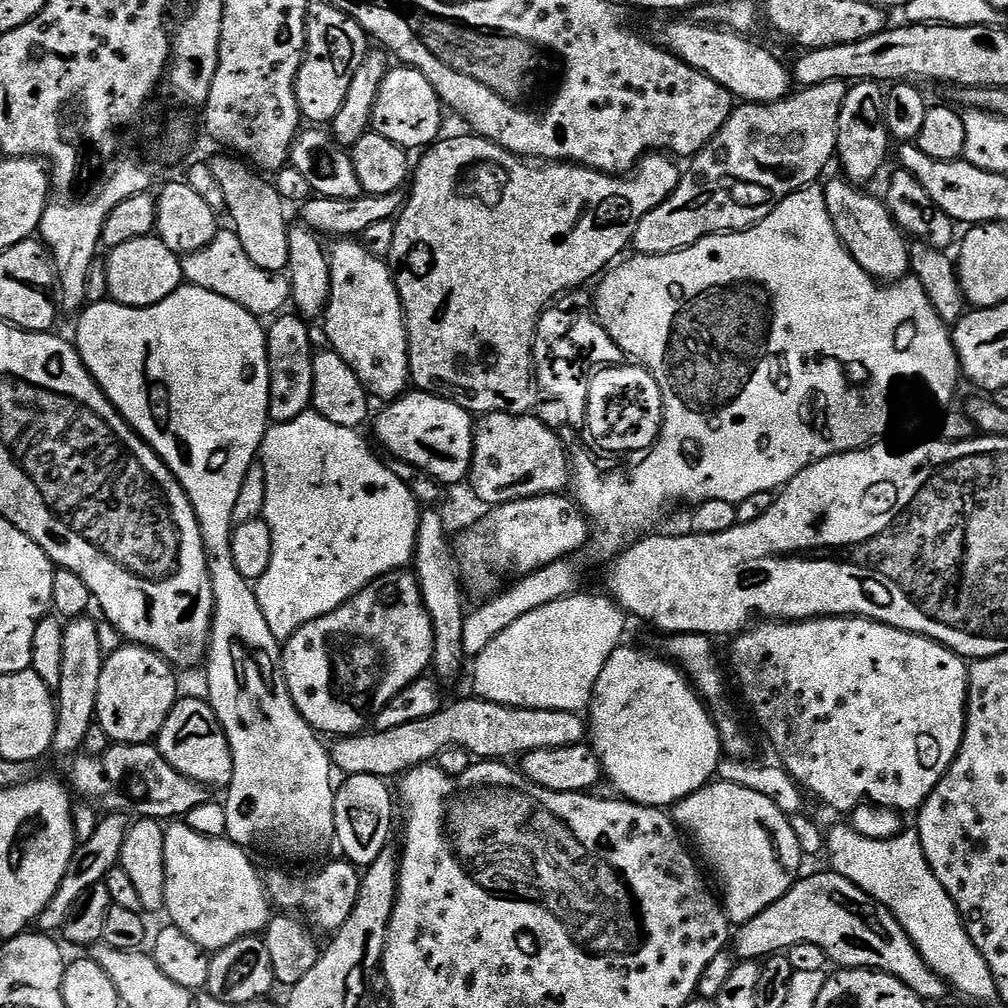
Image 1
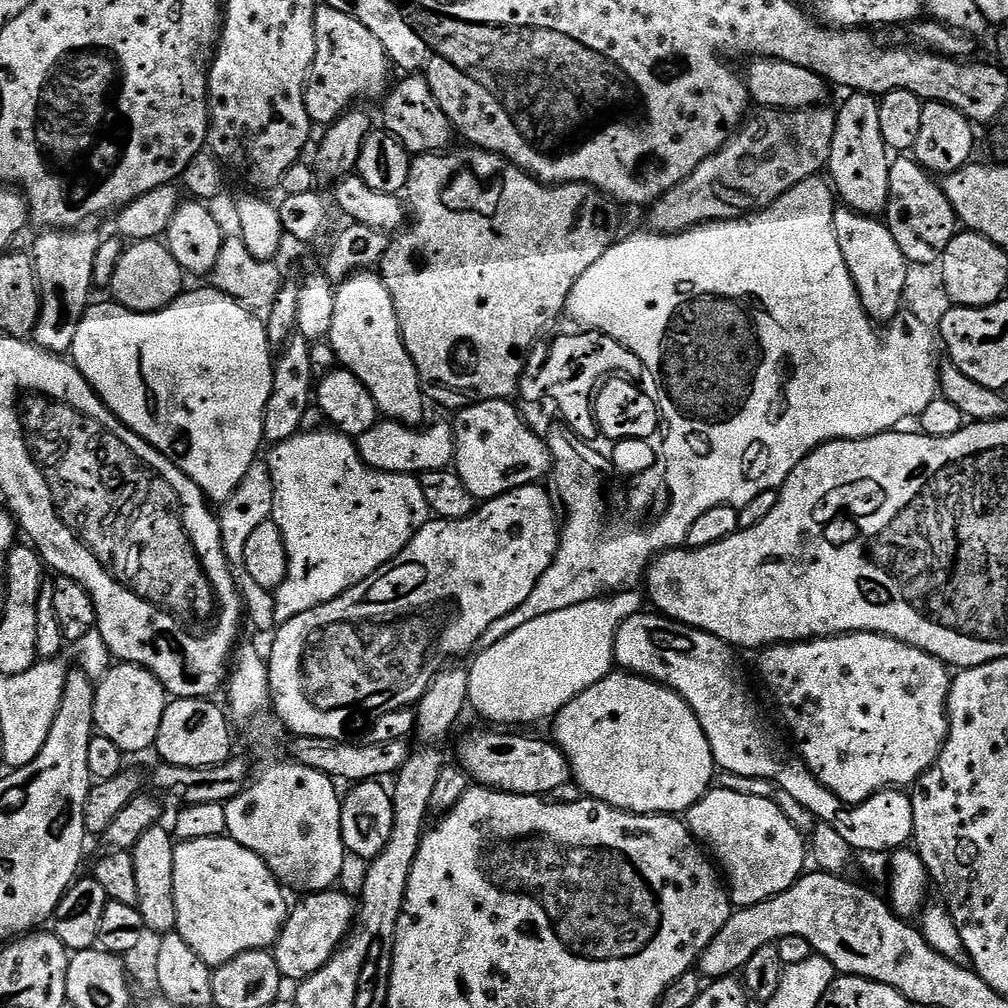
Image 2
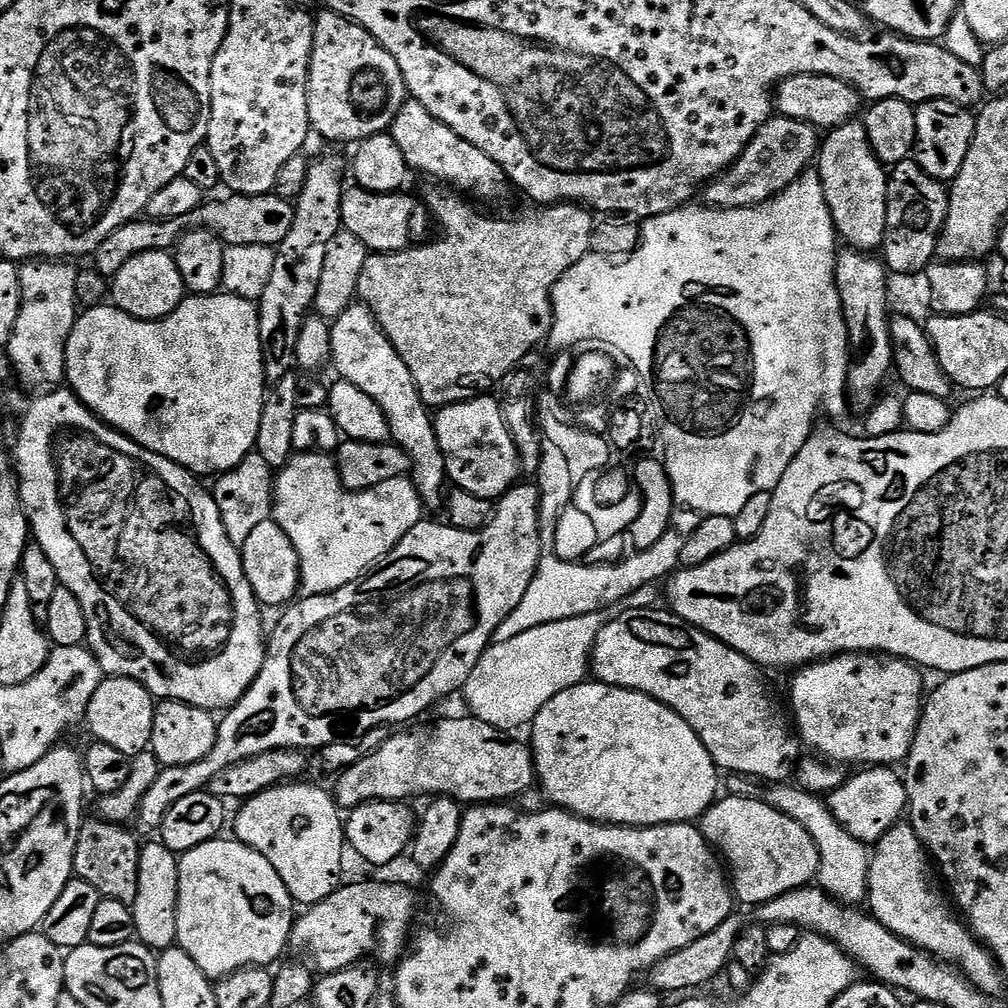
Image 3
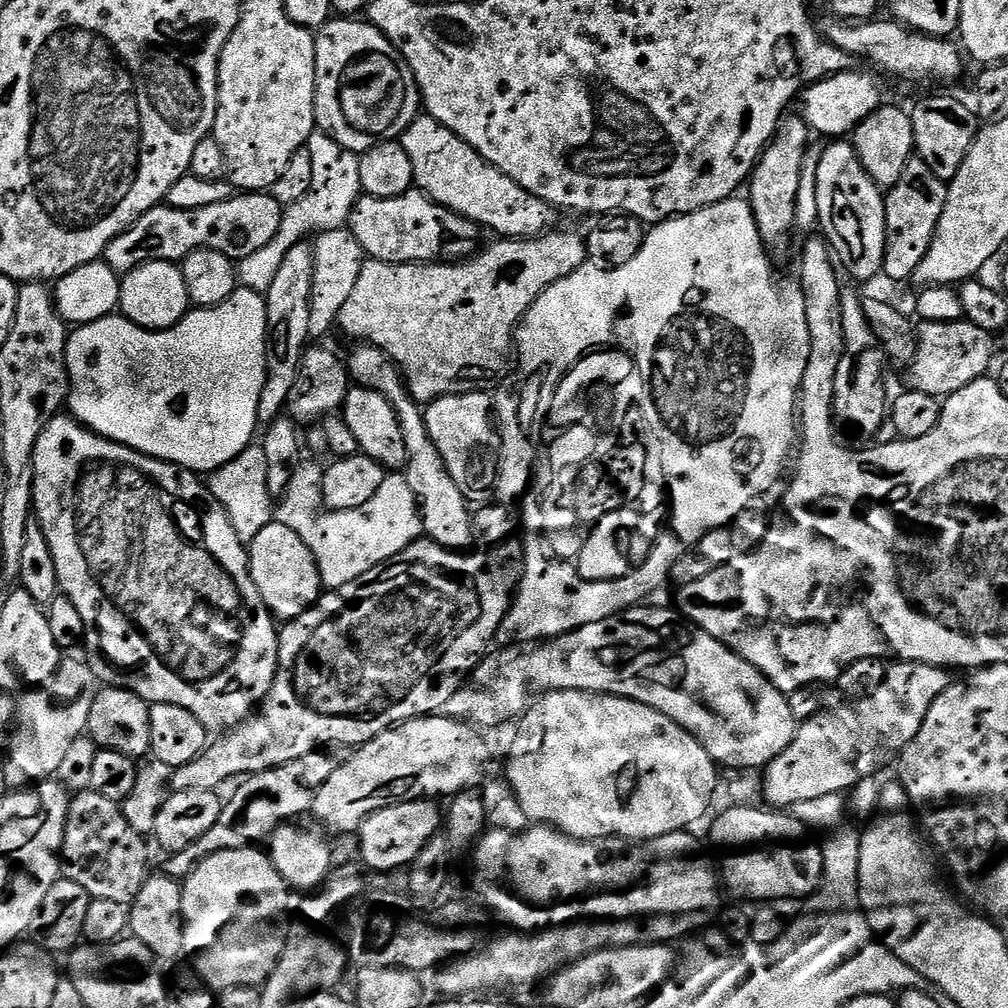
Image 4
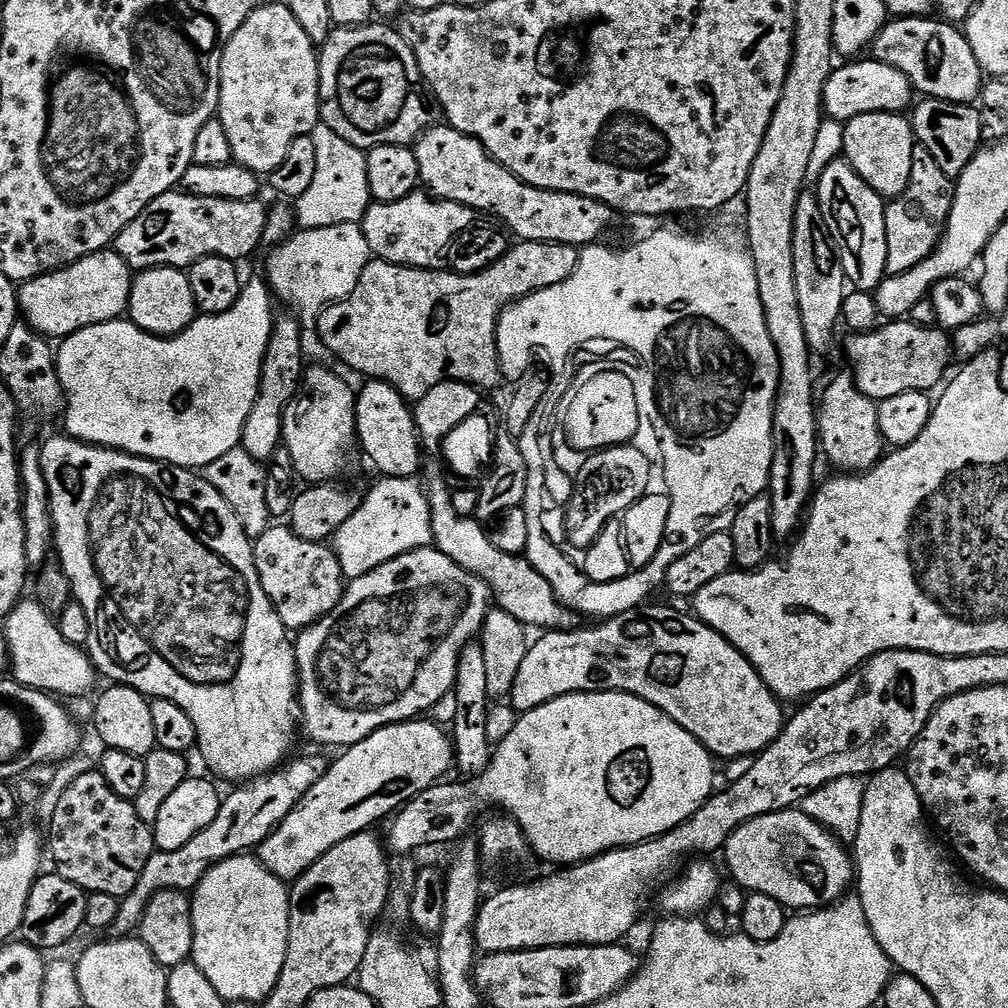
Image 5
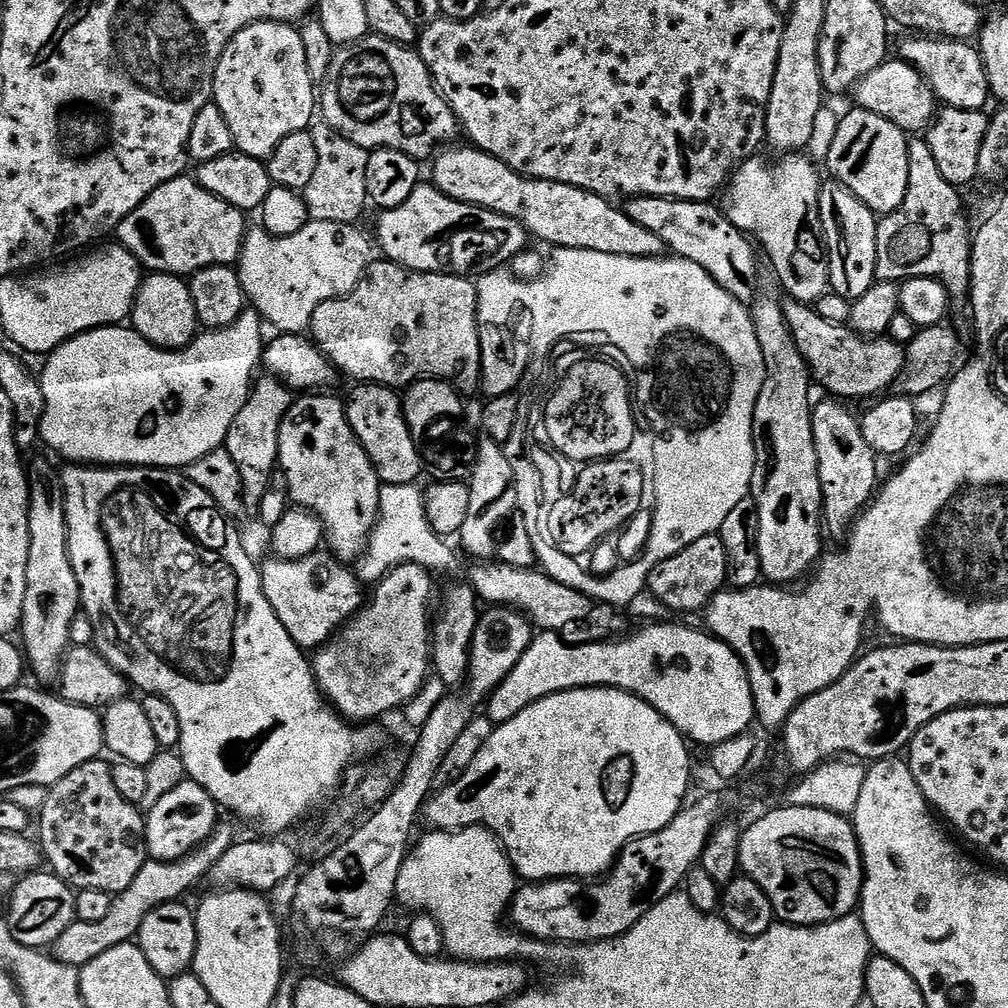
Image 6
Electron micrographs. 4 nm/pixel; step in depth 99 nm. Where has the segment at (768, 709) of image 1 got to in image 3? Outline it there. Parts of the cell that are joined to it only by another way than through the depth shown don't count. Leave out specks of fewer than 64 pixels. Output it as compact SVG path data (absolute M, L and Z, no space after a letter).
M845 654L842 656L829 656L826 660L818 660L814 664L805 664L803 668L795 673L792 680L792 712L794 717L794 728L799 739L809 744L812 748L817 748L819 755L825 761L836 766L844 764L860 764L856 766L900 766L907 760L912 743L916 738L916 728L920 725L920 715L926 699L926 687L921 669L917 665L910 664L906 660L899 658L885 658L880 654Z

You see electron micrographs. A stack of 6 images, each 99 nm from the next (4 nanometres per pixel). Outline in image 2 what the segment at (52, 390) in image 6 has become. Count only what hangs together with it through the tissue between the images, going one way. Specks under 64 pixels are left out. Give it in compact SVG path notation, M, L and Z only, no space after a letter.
M205 286L205 288L198 289L197 292L191 292L191 290L185 291L179 296L179 298L177 298L177 300L174 301L174 303L168 304L158 312L131 312L128 308L124 308L122 305L115 302L109 302L109 304L93 303L91 307L89 307L88 311L84 313L82 322L78 322L78 334L74 334L74 342L72 343L70 359L72 363L76 365L76 369L79 370L86 378L86 382L90 382L92 389L100 396L100 401L102 401L103 404L106 405L106 407L108 407L108 409L111 410L124 423L124 425L131 430L131 432L141 436L151 448L156 448L168 460L177 464L177 466L182 470L182 474L186 474L190 477L192 481L194 481L194 483L204 491L204 495L209 501L215 502L215 500L218 500L217 502L225 502L230 499L231 495L235 493L236 488L245 478L247 471L250 470L251 464L258 460L258 454L256 454L256 451L259 450L260 444L263 445L265 443L264 411L266 410L266 402L270 398L270 390L272 389L272 365L274 363L274 352L268 343L268 330L265 321L261 319L257 313L249 312L248 309L241 306L238 302L234 302L234 298L230 298L226 294L217 292L216 289L211 286Z

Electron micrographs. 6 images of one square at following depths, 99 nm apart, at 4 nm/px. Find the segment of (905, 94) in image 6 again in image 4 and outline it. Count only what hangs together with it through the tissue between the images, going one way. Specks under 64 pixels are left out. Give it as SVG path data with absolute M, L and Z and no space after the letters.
M849 70L826 76L815 84L809 84L799 101L799 111L813 133L821 132L828 138L844 138L855 132L856 127L872 112L882 106L880 84L868 72Z

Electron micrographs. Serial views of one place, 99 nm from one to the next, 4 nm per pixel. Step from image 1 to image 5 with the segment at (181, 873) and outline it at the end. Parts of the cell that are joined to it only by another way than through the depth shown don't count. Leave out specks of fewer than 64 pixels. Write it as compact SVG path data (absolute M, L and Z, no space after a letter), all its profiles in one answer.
M250 854L232 856L212 867L191 893L194 946L191 963L202 970L206 982L225 1000L250 1002L253 1006L267 1000L282 974L288 945L288 893L285 881L270 874L259 859Z

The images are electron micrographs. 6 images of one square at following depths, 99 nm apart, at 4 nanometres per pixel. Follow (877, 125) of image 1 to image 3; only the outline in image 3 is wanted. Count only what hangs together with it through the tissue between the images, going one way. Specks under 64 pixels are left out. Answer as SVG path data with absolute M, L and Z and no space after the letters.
M849 122L831 129L820 145L819 164L820 186L837 237L857 252L875 253L884 242L889 173L874 154L863 123Z

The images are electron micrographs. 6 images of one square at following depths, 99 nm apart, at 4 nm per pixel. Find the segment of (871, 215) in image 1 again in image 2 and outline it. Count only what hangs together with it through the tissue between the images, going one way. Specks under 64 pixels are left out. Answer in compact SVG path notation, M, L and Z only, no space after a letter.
M840 206L832 213L832 229L834 230L834 238L838 238L838 250L842 250L846 270L856 287L856 294L865 314L869 320L877 325L887 325L893 318L901 315L903 288L906 286L910 267L908 260L898 250L898 244L894 242L887 223L876 216L864 216L861 212L856 212L850 207Z

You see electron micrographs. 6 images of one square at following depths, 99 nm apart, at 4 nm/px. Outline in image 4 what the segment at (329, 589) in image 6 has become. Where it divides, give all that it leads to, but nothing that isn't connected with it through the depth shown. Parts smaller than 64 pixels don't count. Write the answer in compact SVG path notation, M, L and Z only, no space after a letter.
M273 522L258 531L258 536L247 545L248 569L254 578L254 586L258 586L258 594L266 602L266 606L272 611L277 621L287 622L303 614L311 604L315 604L322 595L322 583L320 571L316 565L314 554L306 546L306 542L290 530L290 526Z

